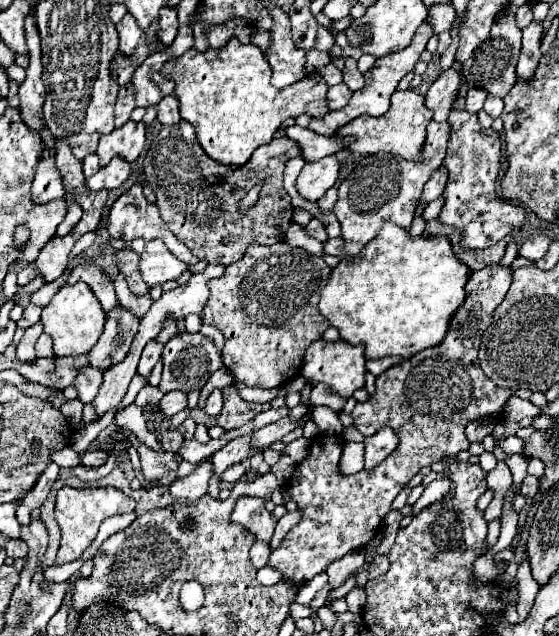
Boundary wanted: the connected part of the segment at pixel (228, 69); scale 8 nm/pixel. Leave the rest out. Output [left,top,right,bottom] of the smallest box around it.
[163,36,329,168]

